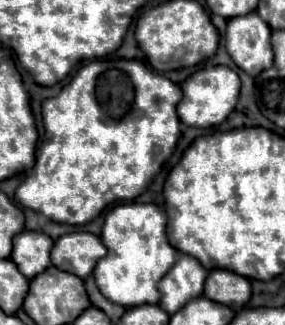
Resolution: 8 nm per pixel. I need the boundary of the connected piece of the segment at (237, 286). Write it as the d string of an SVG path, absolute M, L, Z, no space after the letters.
M211 270L205 280L205 298L227 306L243 306L251 298L251 284L231 270Z

